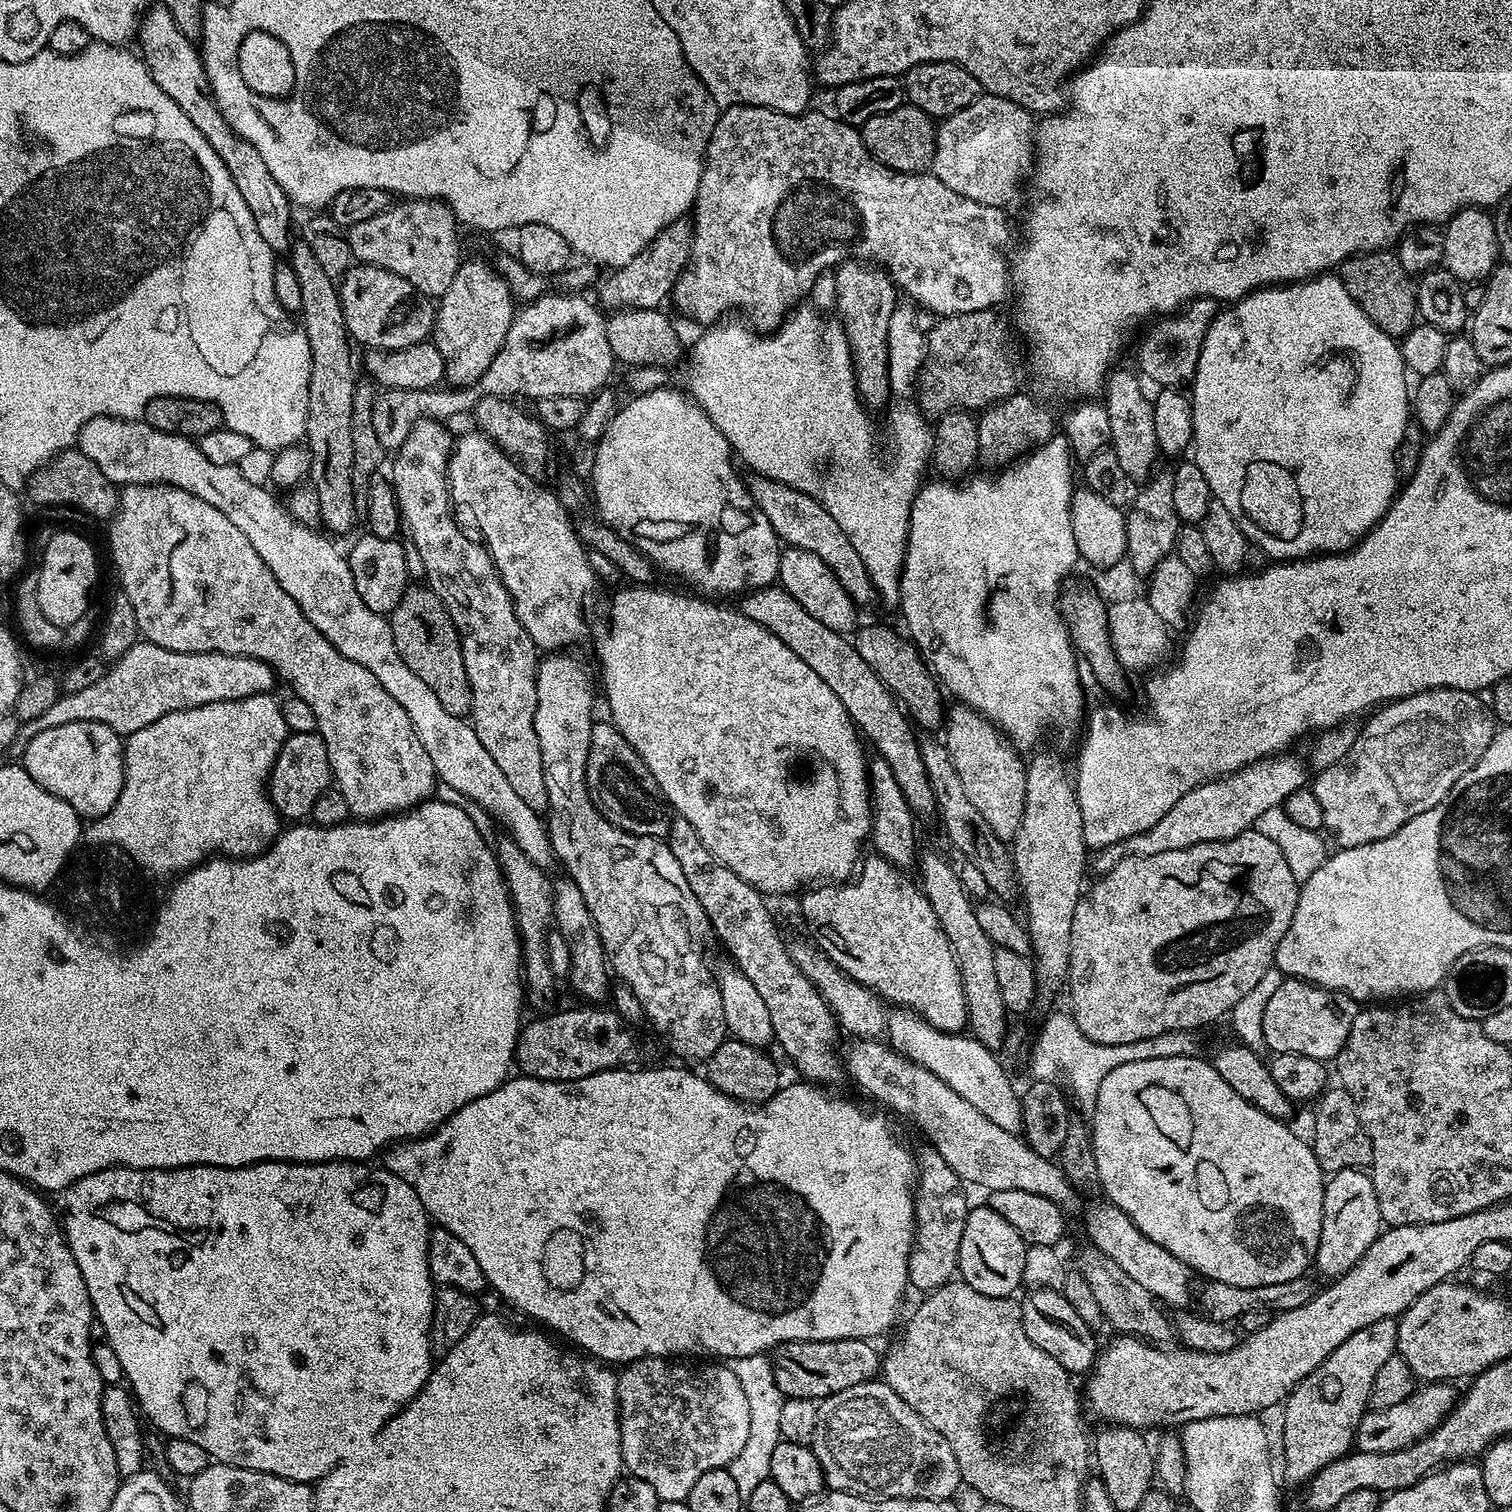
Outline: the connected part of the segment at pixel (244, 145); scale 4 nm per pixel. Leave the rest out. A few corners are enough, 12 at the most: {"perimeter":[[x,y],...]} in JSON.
{"perimeter":[[153,3],[138,29],[150,78],[232,175],[262,242],[287,253],[293,205],[220,114],[197,45]]}

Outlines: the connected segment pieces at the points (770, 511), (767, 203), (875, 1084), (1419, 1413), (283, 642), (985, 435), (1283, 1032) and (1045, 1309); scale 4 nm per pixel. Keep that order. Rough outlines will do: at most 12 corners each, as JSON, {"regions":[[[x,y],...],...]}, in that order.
{"regions":[[[753,475],[752,501],[789,548],[818,554],[857,606],[874,582],[820,501]],[[721,111],[671,299],[775,330],[818,274],[1010,292],[1007,211],[853,125]],[[883,1041],[847,1077],[914,1120],[960,1180],[1078,1197],[1059,1163]],[[1448,1382],[1417,1387],[1398,1406],[1372,1408],[1356,1427],[1366,1454],[1402,1450],[1456,1405]],[[125,484],[119,591],[166,650],[272,667],[355,819],[417,808],[406,710],[302,614],[250,538]],[[1032,396],[979,413],[979,459],[1004,466],[1057,435]],[[1285,978],[1266,1003],[1266,1049],[1325,1062],[1344,1049],[1350,996]],[[1060,1290],[1019,1301],[1026,1338],[1069,1374],[1087,1373],[1098,1343]]]}

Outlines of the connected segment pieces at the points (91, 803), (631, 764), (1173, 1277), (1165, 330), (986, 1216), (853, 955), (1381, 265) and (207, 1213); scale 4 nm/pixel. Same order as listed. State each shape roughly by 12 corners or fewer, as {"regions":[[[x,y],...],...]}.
{"regions":[[[98,722],[42,730],[22,766],[82,818],[124,785],[124,746]],[[593,723],[584,781],[635,836],[667,837],[658,782],[615,724]],[[1110,1202],[1091,1245],[1156,1299],[1184,1306],[1193,1273]],[[1217,301],[1149,323],[1135,367],[1156,386],[1191,381]],[[969,1207],[958,1276],[978,1294],[1021,1287],[1028,1244],[1002,1214]],[[875,854],[799,897],[815,947],[943,1032],[958,962],[912,881]],[[1395,251],[1338,269],[1345,290],[1388,336],[1418,323],[1417,285]],[[372,1162],[107,1168],[62,1227],[143,1419],[311,1485],[434,1367]]]}

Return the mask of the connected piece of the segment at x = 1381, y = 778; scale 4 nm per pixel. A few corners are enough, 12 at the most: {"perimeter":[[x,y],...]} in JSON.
{"perimeter":[[1431,688],[1310,784],[1340,848],[1390,838],[1480,761],[1494,717]]}

